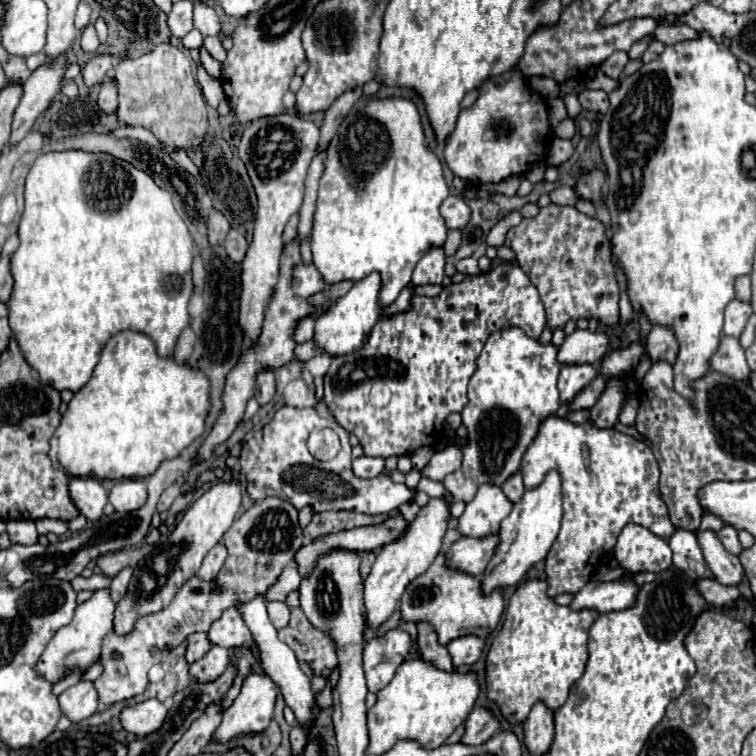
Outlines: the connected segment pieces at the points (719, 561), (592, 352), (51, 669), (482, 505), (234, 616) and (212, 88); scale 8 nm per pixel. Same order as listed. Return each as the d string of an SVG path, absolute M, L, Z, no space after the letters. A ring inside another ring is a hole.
M703 531L697 535L699 545L705 553L705 563L709 565L715 581L721 585L739 585L745 577L745 569L737 555L729 553L721 541L717 541L715 531Z
M589 329L573 331L559 347L557 361L565 365L597 363L609 351L609 337L605 333L591 333Z
M109 589L95 591L89 601L81 603L75 609L73 621L69 625L61 627L53 635L53 639L47 643L43 655L39 657L39 661L35 665L35 671L49 683L57 683L57 681L65 679L67 675L71 675L75 671L85 671L87 667L97 663L99 653L101 653L101 641L113 629L113 611L115 611L115 603L109 597Z
M481 485L475 499L467 503L463 515L459 517L457 531L465 537L483 539L499 531L501 521L511 513L511 503L501 493L501 487Z
M229 607L223 611L223 615L213 621L211 629L207 631L207 637L213 645L219 647L251 647L253 645L253 637L243 621L243 617L239 615L237 607Z
M202 66L197 67L197 81L201 86L206 102L210 102L214 109L218 108L219 102L225 99L221 81L209 76Z

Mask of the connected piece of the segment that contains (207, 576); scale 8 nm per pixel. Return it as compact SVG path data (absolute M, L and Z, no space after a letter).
M217 543L207 553L207 557L203 559L203 565L197 571L197 577L203 579L203 581L215 581L217 575L219 575L219 571L221 571L221 567L223 567L223 563L225 563L225 559L227 559L227 549L225 549L223 543Z

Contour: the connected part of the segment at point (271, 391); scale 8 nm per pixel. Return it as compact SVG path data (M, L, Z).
M263 371L257 375L257 393L255 399L259 401L259 405L267 405L275 395L275 375L271 371Z

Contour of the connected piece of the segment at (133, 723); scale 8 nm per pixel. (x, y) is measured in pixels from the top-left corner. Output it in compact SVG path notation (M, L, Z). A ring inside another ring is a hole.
M147 699L143 703L125 707L121 711L121 725L129 733L145 737L145 735L161 729L165 717L167 717L165 705L157 699Z

